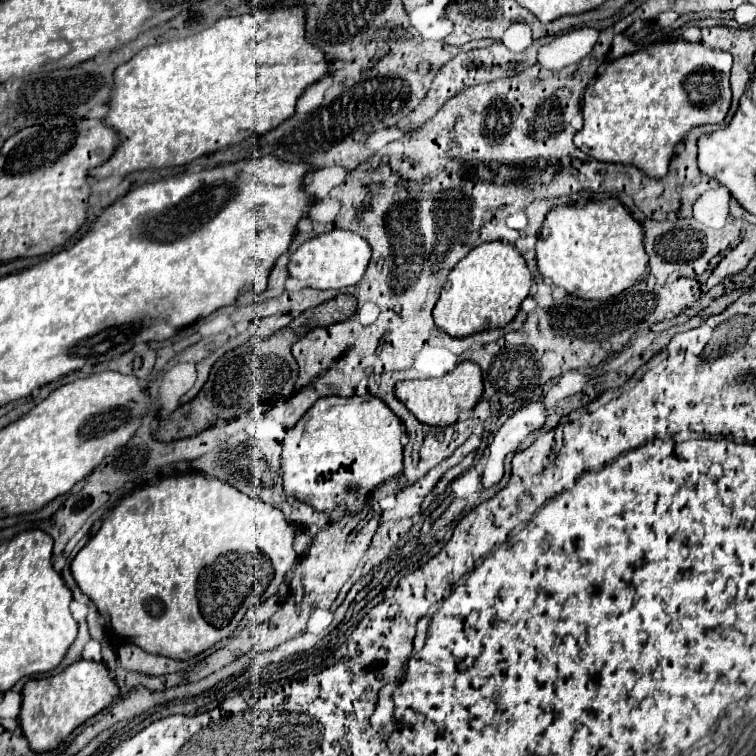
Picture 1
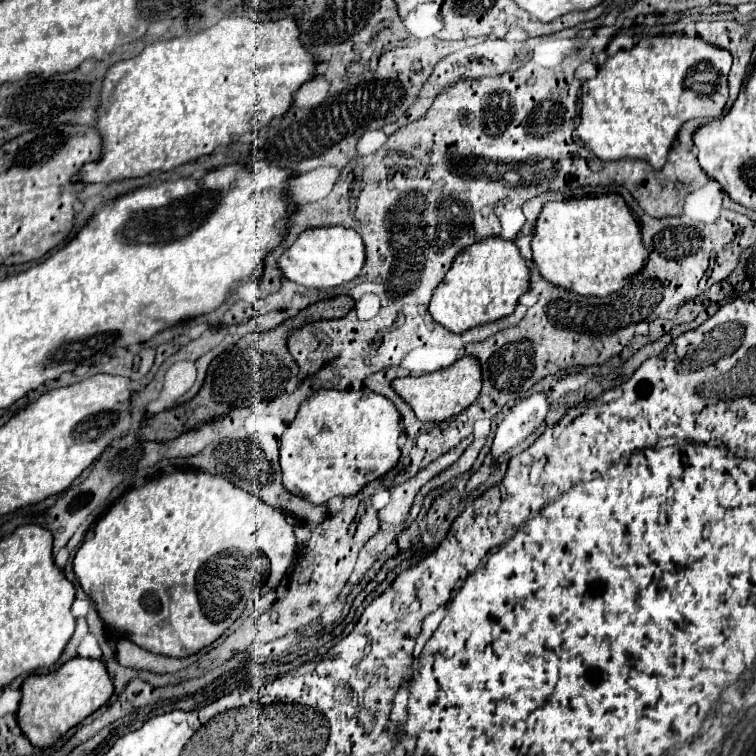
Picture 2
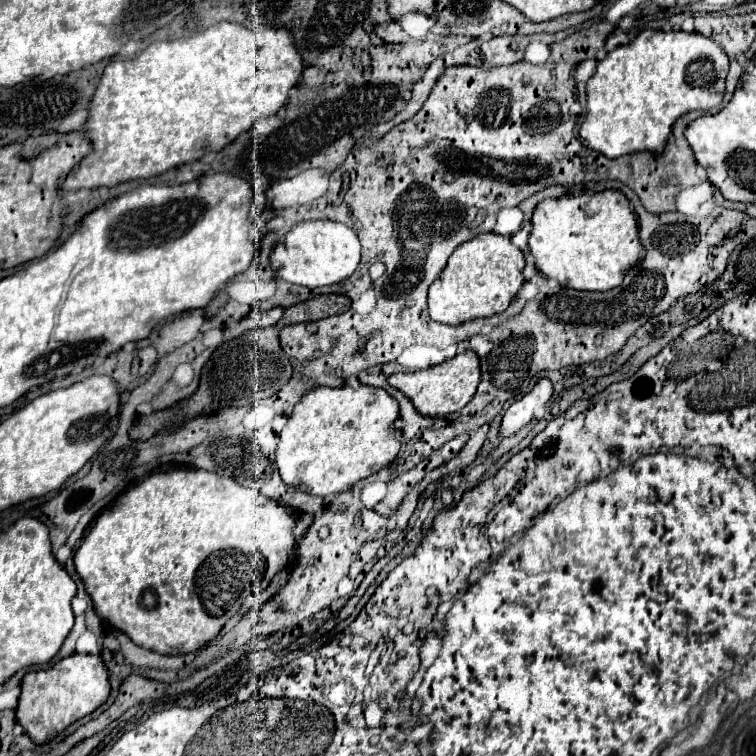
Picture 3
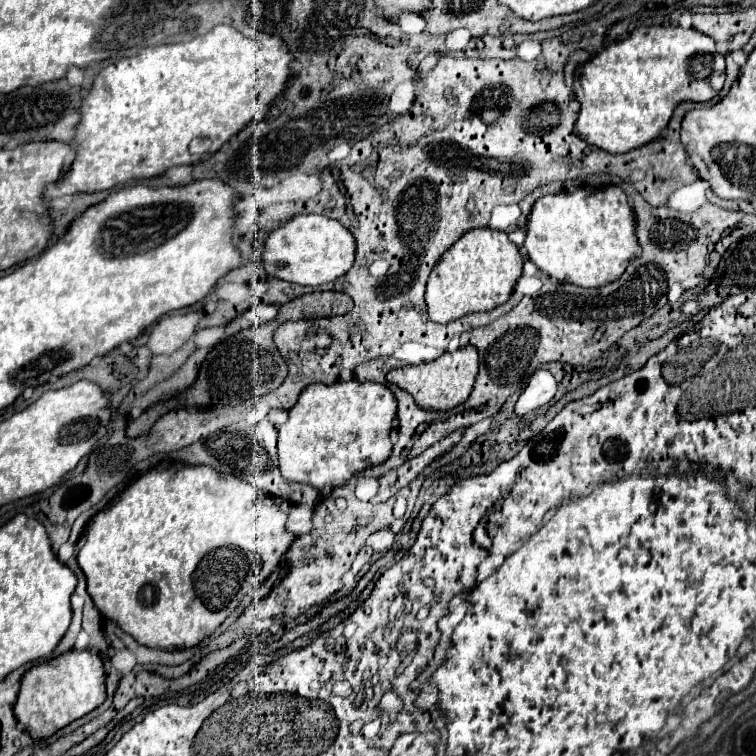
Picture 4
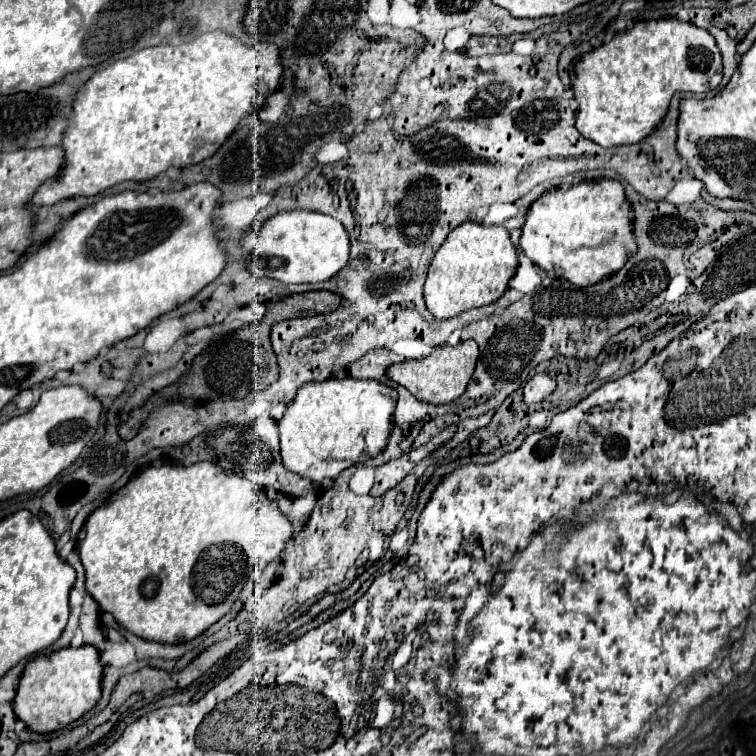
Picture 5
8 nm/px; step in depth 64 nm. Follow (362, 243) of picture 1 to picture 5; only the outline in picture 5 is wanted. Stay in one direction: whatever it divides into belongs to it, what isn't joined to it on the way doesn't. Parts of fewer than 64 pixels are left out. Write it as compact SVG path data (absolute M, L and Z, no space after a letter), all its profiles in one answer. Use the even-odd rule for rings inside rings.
M314 210L276 212L268 220L260 222L260 226L254 226L250 232L246 232L246 236L240 240L240 246L246 254L280 258L280 268L272 270L264 266L262 274L284 284L330 280L340 268L346 266L350 254L350 240L342 222Z

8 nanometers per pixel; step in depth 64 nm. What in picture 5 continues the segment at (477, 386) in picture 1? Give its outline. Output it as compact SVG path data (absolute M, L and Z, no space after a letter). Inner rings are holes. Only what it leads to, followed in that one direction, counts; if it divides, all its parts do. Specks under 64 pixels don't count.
M464 340L458 342L456 346L436 346L432 354L418 358L418 360L404 360L398 364L388 366L388 378L392 382L398 382L406 390L410 390L418 400L430 402L430 404L446 404L456 400L458 396L464 394L474 366L478 360L478 344L474 340Z

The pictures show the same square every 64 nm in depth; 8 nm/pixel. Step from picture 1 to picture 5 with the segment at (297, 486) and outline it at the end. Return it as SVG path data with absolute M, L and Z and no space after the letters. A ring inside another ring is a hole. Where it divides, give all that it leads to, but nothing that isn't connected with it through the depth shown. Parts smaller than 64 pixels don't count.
M346 376L304 384L278 422L284 466L312 482L336 480L344 468L366 462L384 450L394 408L396 390L376 380Z

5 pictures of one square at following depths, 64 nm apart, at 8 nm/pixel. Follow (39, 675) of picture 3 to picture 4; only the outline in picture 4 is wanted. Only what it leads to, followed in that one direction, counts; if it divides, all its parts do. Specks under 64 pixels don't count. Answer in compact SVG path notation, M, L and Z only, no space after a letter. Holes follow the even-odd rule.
M68 650L52 660L32 666L22 676L18 700L14 704L14 716L30 732L34 740L50 738L76 718L92 712L106 698L106 674L102 658L90 650Z

